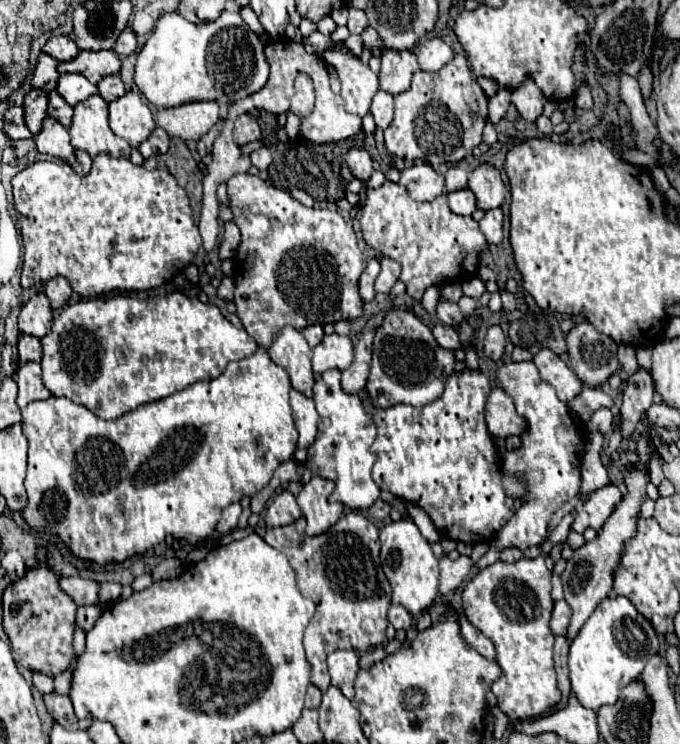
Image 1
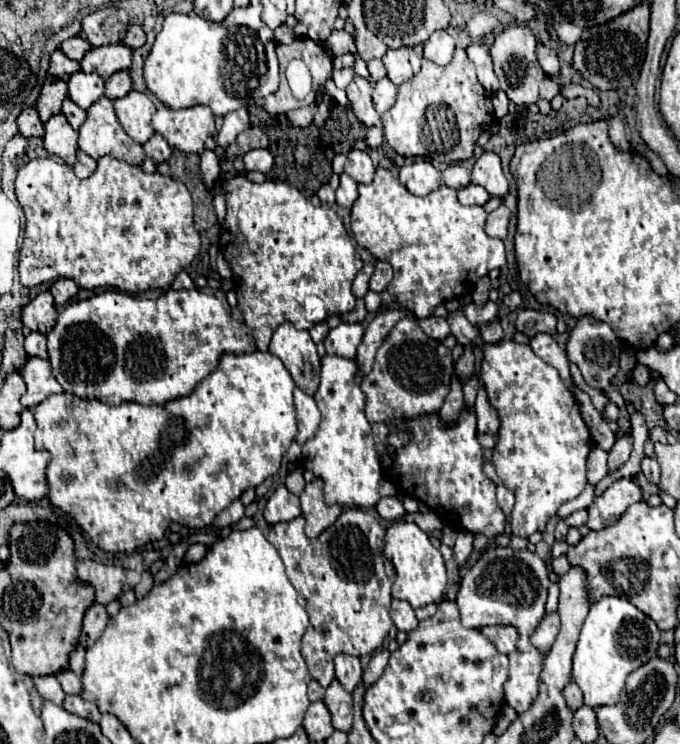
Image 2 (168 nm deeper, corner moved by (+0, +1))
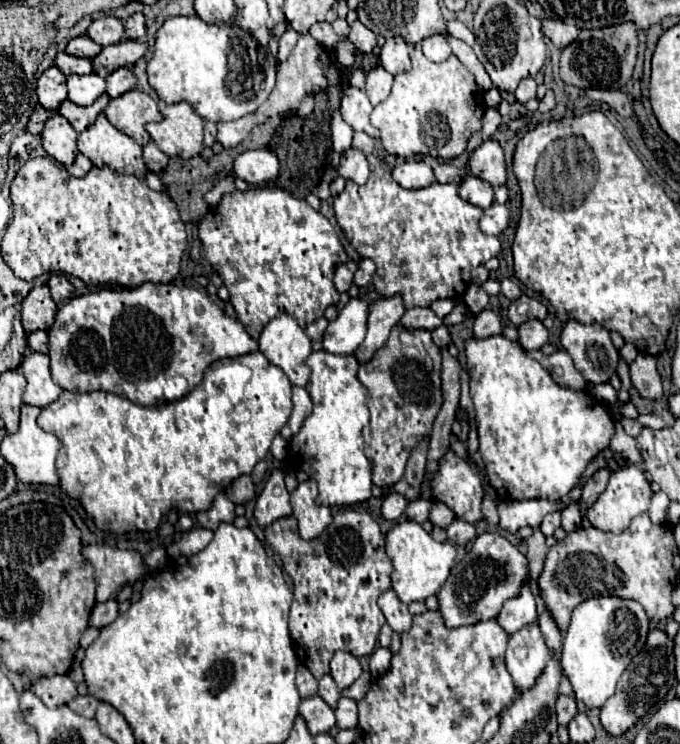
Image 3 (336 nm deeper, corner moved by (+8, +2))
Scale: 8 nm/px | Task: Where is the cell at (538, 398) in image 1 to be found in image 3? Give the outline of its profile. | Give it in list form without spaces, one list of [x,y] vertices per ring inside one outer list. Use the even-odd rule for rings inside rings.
[[[492,336],[492,338],[470,338],[466,340],[466,358],[468,358],[468,364],[466,364],[466,372],[470,374],[470,394],[472,394],[472,400],[474,400],[474,410],[476,410],[476,424],[478,424],[478,438],[480,438],[480,454],[482,454],[482,460],[484,460],[484,468],[490,476],[490,484],[492,488],[496,490],[498,498],[500,500],[538,500],[538,498],[544,498],[544,500],[560,500],[564,494],[568,494],[582,478],[588,462],[598,454],[602,452],[608,444],[610,444],[610,436],[614,434],[614,420],[610,418],[610,414],[606,412],[606,408],[594,398],[594,396],[588,396],[586,392],[574,392],[570,388],[560,388],[550,372],[546,368],[540,366],[540,362],[536,362],[534,358],[530,358],[520,346],[518,342],[514,340],[508,340],[506,336]]]

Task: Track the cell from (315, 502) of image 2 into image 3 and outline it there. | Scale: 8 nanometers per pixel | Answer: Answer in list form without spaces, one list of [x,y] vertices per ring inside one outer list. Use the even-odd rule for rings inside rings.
[[[309,479],[302,482],[292,494],[292,510],[294,518],[298,520],[298,532],[304,540],[312,540],[324,530],[324,526],[329,526],[333,515],[330,507],[316,504],[318,487],[314,480]]]

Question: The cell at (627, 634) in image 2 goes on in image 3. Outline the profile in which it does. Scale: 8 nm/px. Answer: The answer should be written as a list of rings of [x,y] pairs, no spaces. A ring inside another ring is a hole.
[[[618,596],[588,598],[574,608],[570,626],[564,634],[560,666],[572,684],[576,700],[582,700],[588,708],[604,706],[614,694],[616,682],[626,666],[646,644],[648,624],[646,610],[638,602],[622,600]]]

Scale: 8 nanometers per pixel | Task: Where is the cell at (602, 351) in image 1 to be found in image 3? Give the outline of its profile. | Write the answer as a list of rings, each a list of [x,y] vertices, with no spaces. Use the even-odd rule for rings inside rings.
[[[570,320],[562,330],[560,342],[586,382],[602,384],[616,372],[618,350],[610,340],[610,332],[602,324]]]

